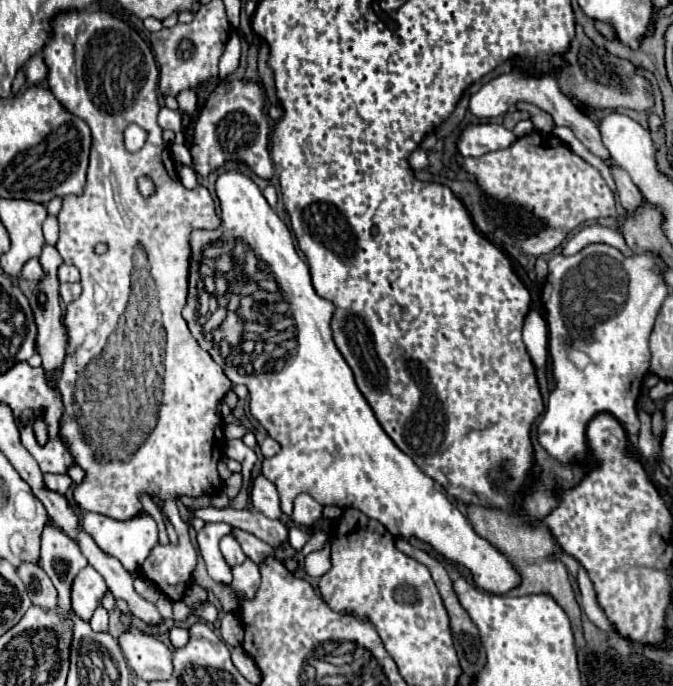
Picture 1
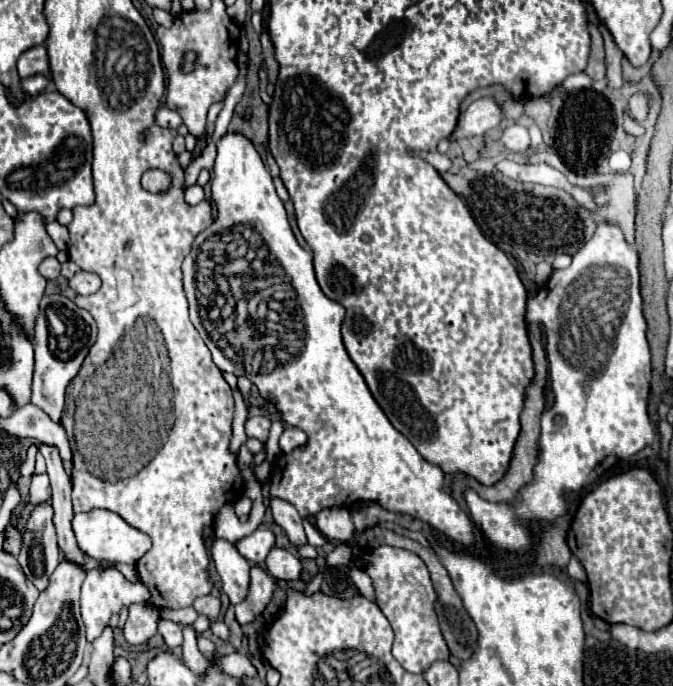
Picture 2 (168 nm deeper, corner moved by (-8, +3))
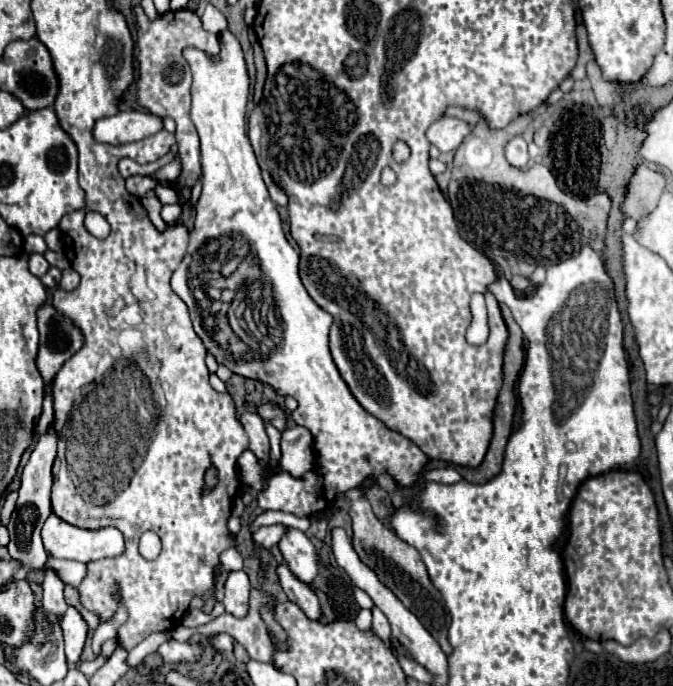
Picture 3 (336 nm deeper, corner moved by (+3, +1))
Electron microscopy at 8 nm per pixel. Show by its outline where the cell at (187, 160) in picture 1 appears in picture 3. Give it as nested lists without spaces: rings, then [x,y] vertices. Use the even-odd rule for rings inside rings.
[[[158,184],[154,191],[162,205],[174,204],[178,202],[178,190],[169,184]]]

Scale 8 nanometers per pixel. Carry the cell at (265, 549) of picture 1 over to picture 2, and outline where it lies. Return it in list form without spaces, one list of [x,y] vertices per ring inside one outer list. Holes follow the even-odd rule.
[[[273,547],[269,551],[265,565],[275,579],[293,581],[293,579],[299,579],[299,573],[301,573],[301,563],[299,563],[297,555],[293,551],[287,551],[281,547]]]

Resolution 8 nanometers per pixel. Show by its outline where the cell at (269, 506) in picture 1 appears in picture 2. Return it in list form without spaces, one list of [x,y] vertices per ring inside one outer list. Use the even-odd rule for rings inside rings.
[[[271,497],[269,501],[271,513],[275,523],[285,531],[285,535],[289,537],[291,545],[301,545],[305,543],[305,533],[303,533],[303,525],[301,525],[301,517],[295,511],[295,507],[279,497]]]

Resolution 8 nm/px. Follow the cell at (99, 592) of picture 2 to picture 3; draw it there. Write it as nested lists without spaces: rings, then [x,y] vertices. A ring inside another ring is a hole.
[[[68,607],[68,611],[62,617],[62,635],[64,635],[66,663],[72,667],[78,663],[86,635],[88,635],[88,625],[84,623],[84,619],[74,607]]]

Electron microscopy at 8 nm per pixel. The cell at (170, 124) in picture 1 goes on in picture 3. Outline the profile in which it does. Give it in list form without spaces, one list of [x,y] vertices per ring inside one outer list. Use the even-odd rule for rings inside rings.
[[[120,111],[110,117],[102,117],[94,125],[94,139],[98,143],[122,145],[146,139],[162,129],[162,119],[142,111]]]

